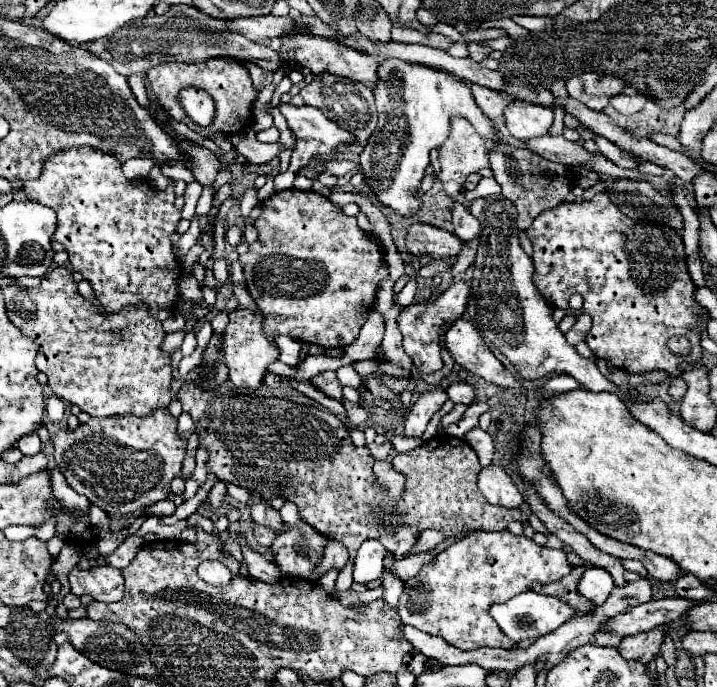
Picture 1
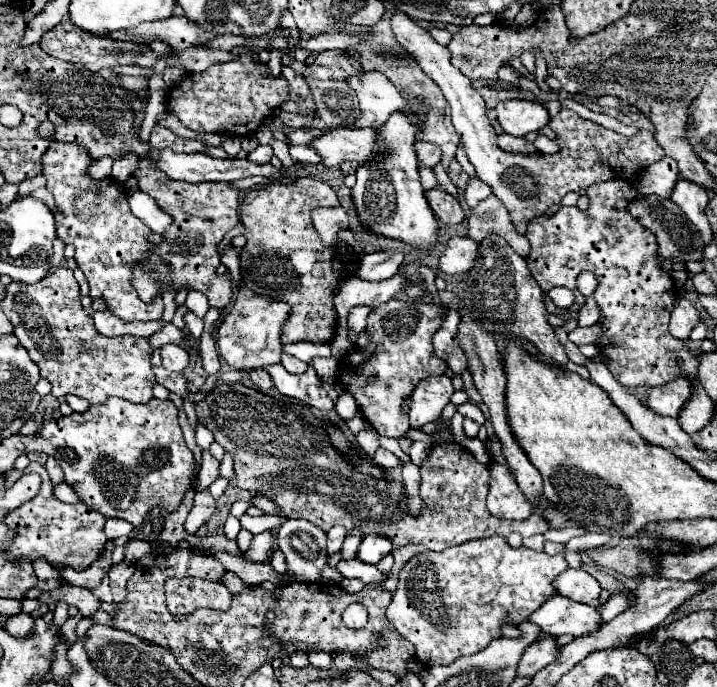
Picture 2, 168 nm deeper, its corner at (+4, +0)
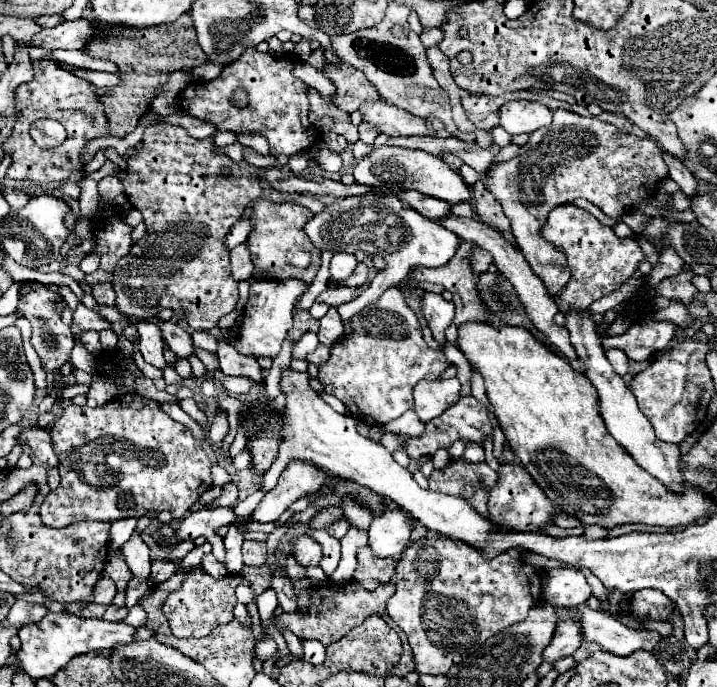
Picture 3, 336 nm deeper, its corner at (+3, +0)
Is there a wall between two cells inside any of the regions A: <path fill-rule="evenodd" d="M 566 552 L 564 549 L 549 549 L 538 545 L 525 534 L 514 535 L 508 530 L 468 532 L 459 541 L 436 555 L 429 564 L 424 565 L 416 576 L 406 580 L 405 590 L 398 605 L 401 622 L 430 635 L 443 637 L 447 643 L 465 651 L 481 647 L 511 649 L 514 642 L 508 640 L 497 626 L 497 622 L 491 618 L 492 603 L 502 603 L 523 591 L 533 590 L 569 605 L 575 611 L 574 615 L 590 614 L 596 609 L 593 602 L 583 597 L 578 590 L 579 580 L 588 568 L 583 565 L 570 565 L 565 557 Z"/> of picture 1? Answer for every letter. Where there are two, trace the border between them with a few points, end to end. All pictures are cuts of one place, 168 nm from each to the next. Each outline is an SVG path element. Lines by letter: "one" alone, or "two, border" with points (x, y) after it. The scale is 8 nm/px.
A: two, border (572, 566), (564, 577), (545, 583), (535, 581), (530, 586), (531, 589)

